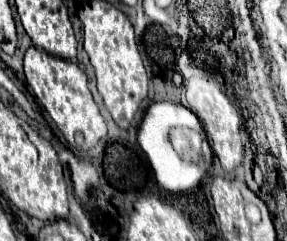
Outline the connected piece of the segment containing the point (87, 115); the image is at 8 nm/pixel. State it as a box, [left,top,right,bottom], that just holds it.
[24,46,106,150]

